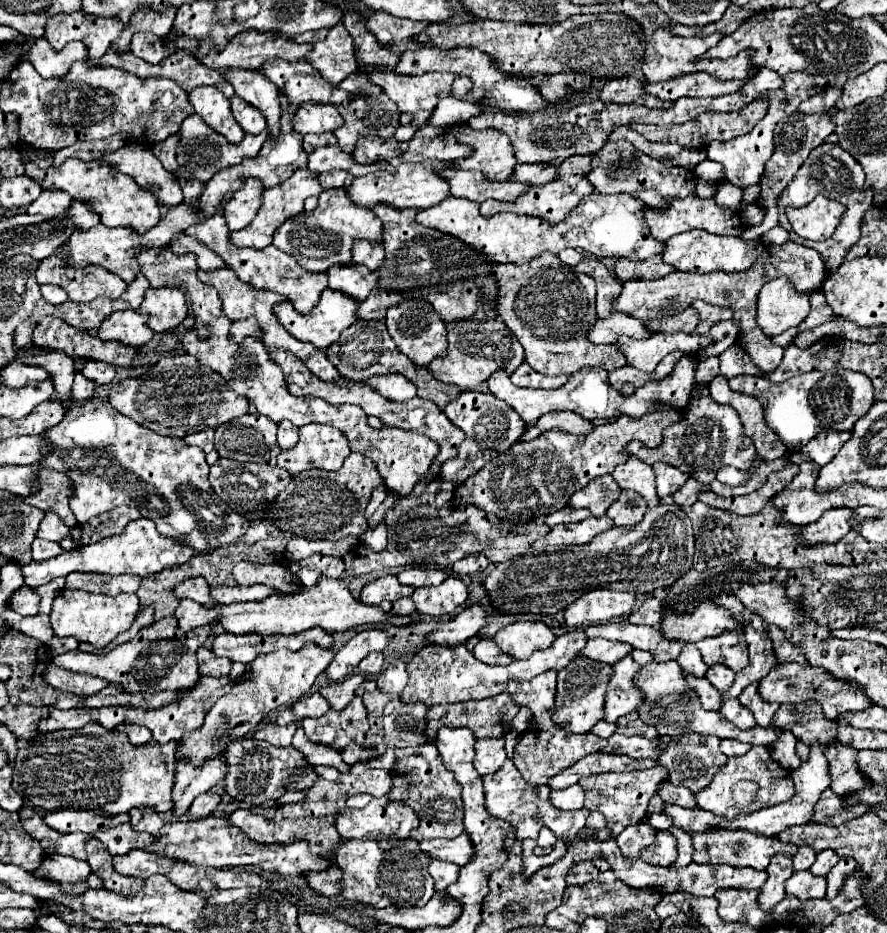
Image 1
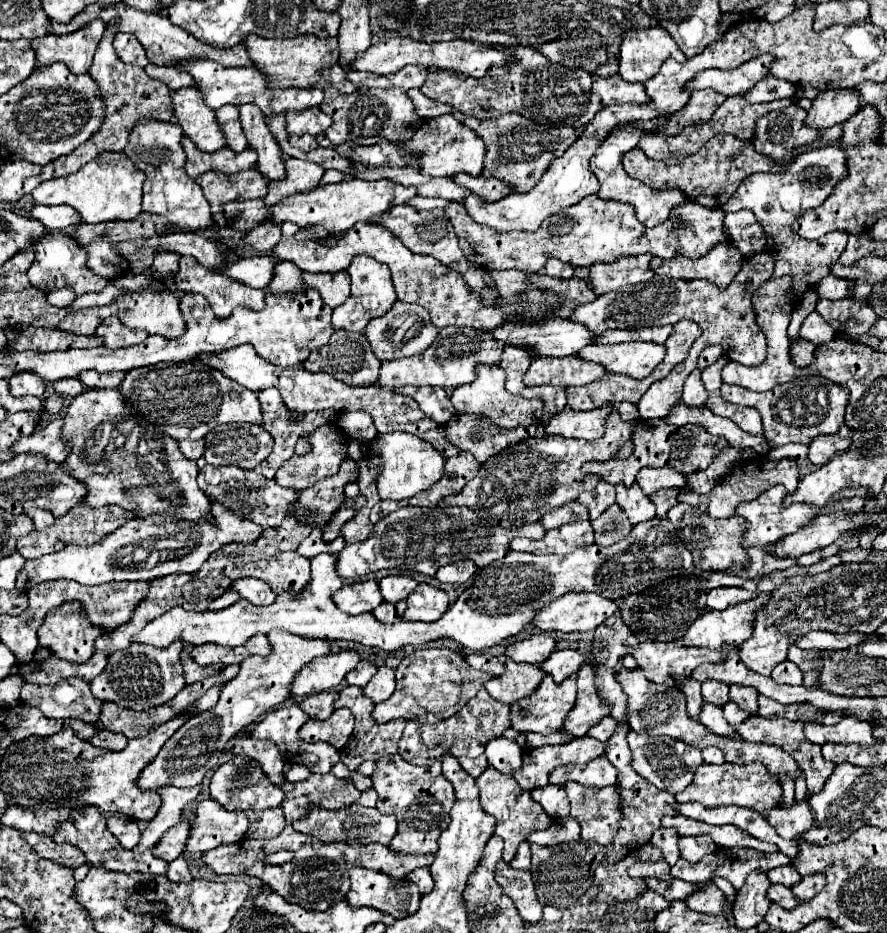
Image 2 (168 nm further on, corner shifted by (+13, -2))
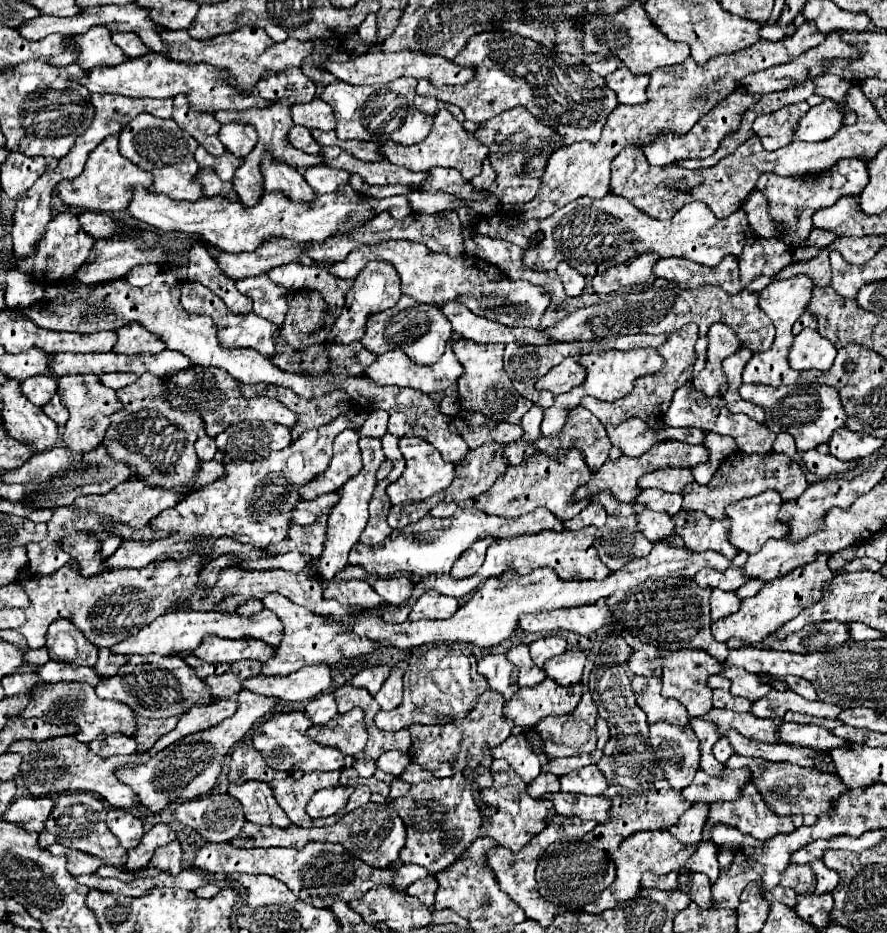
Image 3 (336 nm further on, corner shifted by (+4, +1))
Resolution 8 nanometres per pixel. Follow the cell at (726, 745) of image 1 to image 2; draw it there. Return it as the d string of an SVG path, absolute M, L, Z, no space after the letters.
M708 746L702 750L702 756L704 756L704 762L710 762L710 764L722 764L724 762L724 754L720 748L716 746Z

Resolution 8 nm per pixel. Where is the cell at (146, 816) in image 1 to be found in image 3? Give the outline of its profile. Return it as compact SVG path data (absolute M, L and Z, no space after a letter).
M109 809L107 813L107 827L119 839L123 849L133 849L139 845L143 837L143 823L139 817L131 815L123 809Z

